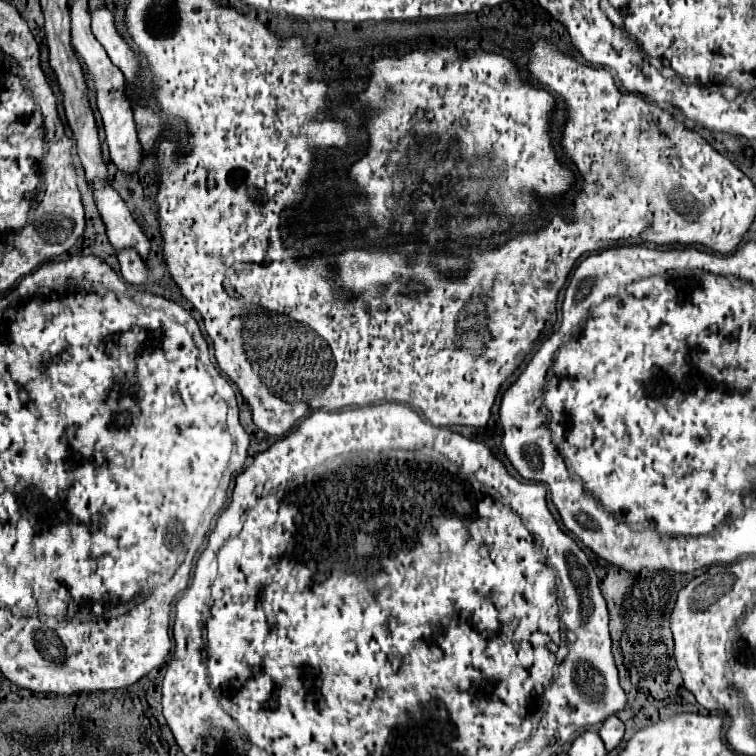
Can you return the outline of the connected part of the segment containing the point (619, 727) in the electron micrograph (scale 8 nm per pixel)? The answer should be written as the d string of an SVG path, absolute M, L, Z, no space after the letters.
M610 716L610 718L602 724L602 728L600 728L598 734L600 734L600 738L602 738L604 744L606 744L606 750L612 752L612 750L618 748L620 742L622 742L622 736L624 736L624 724L622 724L616 716Z

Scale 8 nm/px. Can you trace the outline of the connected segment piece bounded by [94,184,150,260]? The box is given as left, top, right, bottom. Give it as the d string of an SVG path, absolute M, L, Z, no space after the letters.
M100 184L100 188L94 188L94 202L106 224L110 244L116 250L134 248L146 260L150 252L150 240L144 236L142 228L134 222L130 210L126 208L118 192L110 184L104 184L104 188Z

